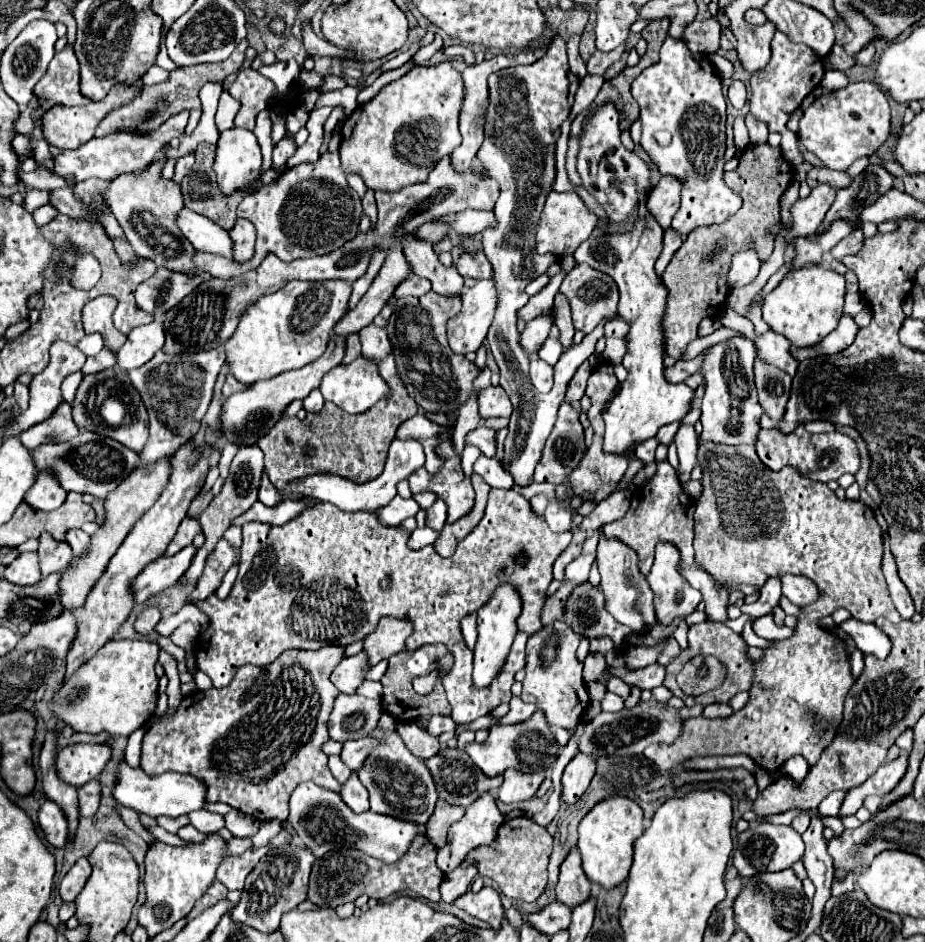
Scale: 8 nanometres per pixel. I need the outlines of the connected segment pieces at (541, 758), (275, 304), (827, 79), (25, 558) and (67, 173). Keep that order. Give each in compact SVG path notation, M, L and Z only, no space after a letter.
M536 711L528 721L516 723L516 725L494 725L490 729L490 735L484 743L472 743L466 747L466 753L472 757L472 761L484 771L488 777L496 777L504 773L508 767L514 767L522 773L536 773L536 771L548 771L552 763L556 761L558 741L550 733L550 727L546 723L546 717L542 711Z
M332 279L332 281L290 281L280 291L262 297L256 305L244 311L234 335L224 343L226 361L230 363L232 375L242 383L250 385L262 379L270 379L288 369L300 369L306 363L312 363L318 357L322 357L334 325L344 317L348 309L350 293L352 293L352 285L348 281Z
M826 71L826 75L824 75L824 79L822 79L822 85L826 87L826 89L840 89L840 87L846 87L850 83L850 79L848 79L848 75L844 73L844 71Z
M20 553L4 571L4 577L14 585L34 585L42 579L38 553Z
M178 113L174 117L170 117L168 121L164 121L156 131L152 133L118 133L118 135L108 135L108 137L100 137L100 139L92 139L84 145L80 145L78 149L62 149L56 157L54 157L54 175L58 177L72 177L76 183L86 181L90 177L98 177L98 179L112 179L120 173L128 173L128 171L136 171L136 169L144 169L152 159L158 157L158 151L164 143L168 143L174 137L182 137L184 129L188 123L188 113Z

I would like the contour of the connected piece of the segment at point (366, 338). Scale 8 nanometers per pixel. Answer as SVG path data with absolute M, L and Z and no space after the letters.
M374 323L360 331L360 341L362 341L362 355L374 363L380 363L384 357L392 353L386 329L376 327Z

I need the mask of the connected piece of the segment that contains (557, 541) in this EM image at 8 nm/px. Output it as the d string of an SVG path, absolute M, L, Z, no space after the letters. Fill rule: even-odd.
M492 489L482 521L466 539L458 543L458 549L452 557L440 557L434 547L410 551L406 547L408 531L404 527L382 527L376 521L374 513L346 513L332 503L320 503L302 513L296 521L290 521L280 527L252 521L242 525L242 531L244 541L240 573L236 585L232 587L232 593L224 601L218 599L216 593L212 593L204 601L192 599L192 605L196 605L202 613L208 615L208 629L198 635L194 645L196 667L212 679L214 687L226 687L236 675L236 669L246 663L268 665L286 649L320 649L324 645L350 645L370 635L380 617L406 615L414 623L414 633L406 641L408 651L414 651L426 643L444 643L454 653L454 667L444 677L444 689L452 705L452 715L456 715L458 723L470 723L486 715L500 703L508 703L512 697L510 687L514 683L514 675L526 665L526 643L524 635L520 635L518 639L514 639L512 655L506 661L500 679L496 679L494 685L490 685L488 689L476 689L472 685L473 651L466 647L462 639L460 621L466 615L484 607L496 587L500 587L502 583L510 583L522 599L518 629L526 635L534 635L536 631L540 631L540 611L546 603L546 589L552 583L552 565L572 541L572 533L552 533L546 521L532 511L530 503L512 489ZM518 553L526 553L526 563L522 567L514 561ZM384 577L392 577L392 589L386 593L380 589L380 581Z

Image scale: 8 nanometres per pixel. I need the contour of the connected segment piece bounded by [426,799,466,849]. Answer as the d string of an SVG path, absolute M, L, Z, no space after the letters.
M438 799L436 803L436 811L432 813L430 821L428 821L428 839L440 849L446 845L446 837L448 837L448 829L452 823L456 823L460 817L464 817L464 811L462 807L454 807L454 805L448 805L446 801Z

